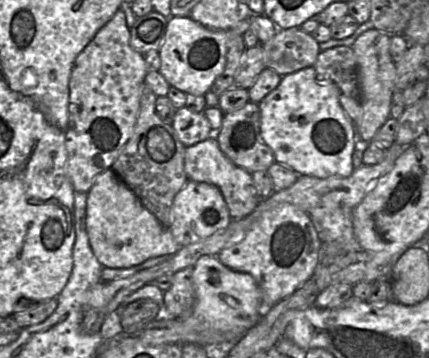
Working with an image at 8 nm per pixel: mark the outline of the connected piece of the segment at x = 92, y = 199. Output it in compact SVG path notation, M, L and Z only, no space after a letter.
M112 168L98 174L87 192L85 226L90 247L103 267L132 267L153 257L173 255L182 247Z

